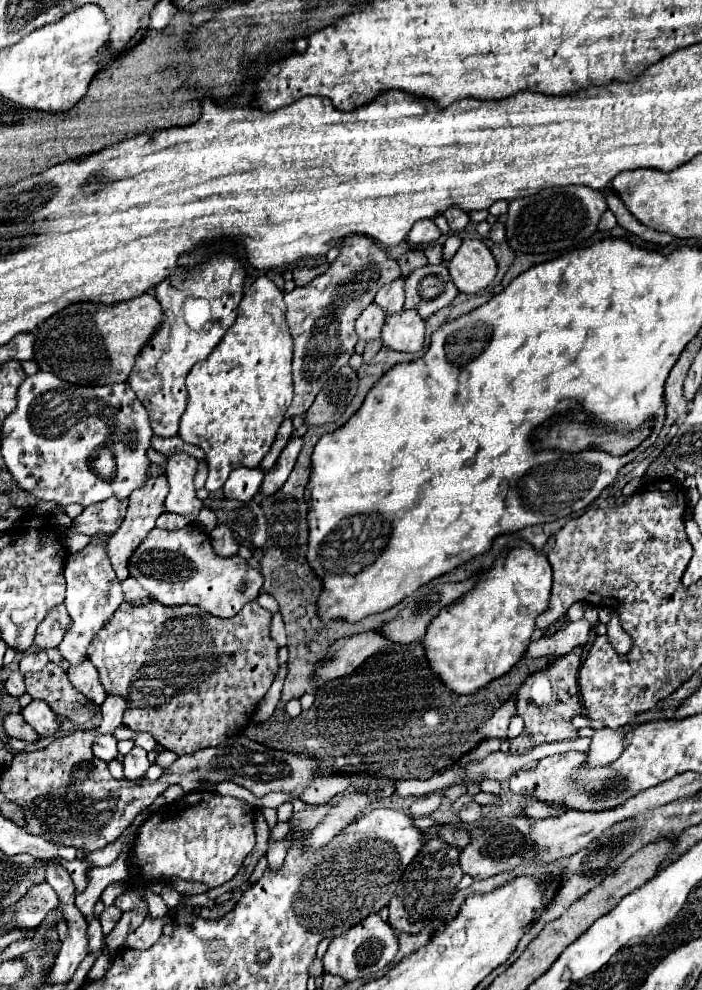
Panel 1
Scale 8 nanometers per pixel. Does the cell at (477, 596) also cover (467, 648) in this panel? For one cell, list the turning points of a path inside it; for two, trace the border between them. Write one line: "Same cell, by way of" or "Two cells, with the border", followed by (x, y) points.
Same cell, by way of (469, 622)

